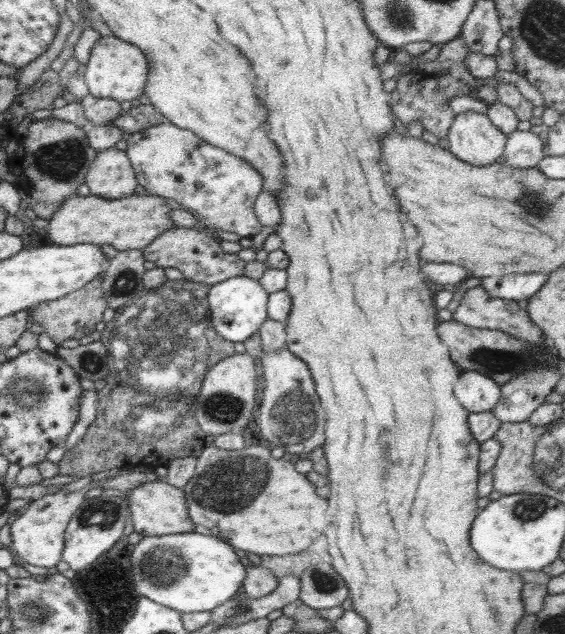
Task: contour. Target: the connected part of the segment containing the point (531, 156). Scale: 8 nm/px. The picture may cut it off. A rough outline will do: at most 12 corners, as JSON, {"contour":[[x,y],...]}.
{"contour":[[531,131],[507,135],[505,164],[538,167],[545,143]]}

